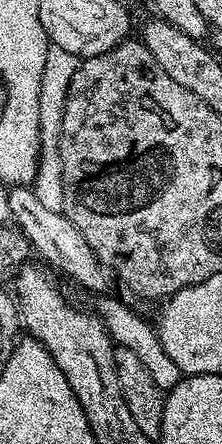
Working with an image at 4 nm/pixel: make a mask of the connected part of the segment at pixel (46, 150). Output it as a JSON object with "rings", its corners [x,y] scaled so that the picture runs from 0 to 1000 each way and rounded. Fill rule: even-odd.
{"rings":[[[225,99],[212,140],[194,146],[194,178],[176,182],[176,293],[185,295],[185,354],[167,367],[167,390],[140,417],[158,446],[225,473],[275,475],[284,464],[284,365],[266,347],[266,311],[284,284],[284,239],[302,230],[302,203],[320,176],[338,176],[356,131],[266,104]]]}

